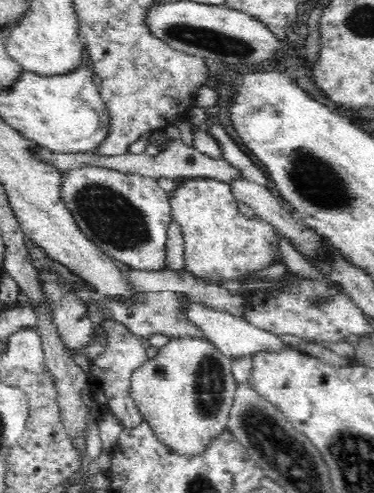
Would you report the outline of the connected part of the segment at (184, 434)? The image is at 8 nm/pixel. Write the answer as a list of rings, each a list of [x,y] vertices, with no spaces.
[[[187,336],[183,338],[170,338],[169,343],[163,346],[163,349],[159,350],[157,356],[153,359],[149,359],[143,366],[140,366],[133,372],[131,376],[131,399],[135,401],[136,406],[139,408],[143,419],[149,423],[151,429],[155,436],[167,445],[167,448],[171,449],[171,452],[177,453],[178,455],[185,455],[192,457],[198,454],[201,454],[206,446],[210,443],[210,440],[216,439],[220,434],[223,434],[226,431],[227,423],[230,418],[230,411],[233,404],[233,396],[237,390],[237,384],[232,373],[232,364],[231,361],[221,355],[219,350],[214,348],[214,345],[208,340],[198,340],[197,338],[188,338]]]

